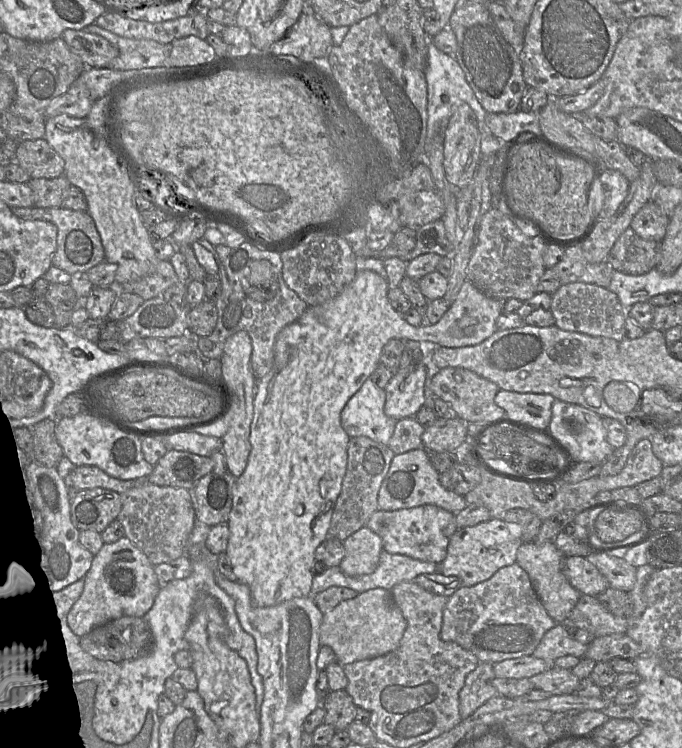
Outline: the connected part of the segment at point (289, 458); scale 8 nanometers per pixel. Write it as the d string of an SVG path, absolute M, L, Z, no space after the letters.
M370 270L357 271L353 281L335 298L316 305L308 306L302 316L295 322L284 327L277 335L274 344L274 364L269 373L256 381L256 391L253 401L253 420L250 427L249 441L251 451L243 473L236 479L233 491L232 508L227 524L230 530L228 546L225 551L237 582L249 586L254 603L259 607L270 607L281 602L298 597L311 596L311 585L314 575L312 566L315 560L316 548L328 538L328 530L335 503L342 488L342 482L347 468L347 449L350 437L341 425L341 411L347 401L360 389L362 384L373 373L379 364L380 355L385 344L391 339L415 340L424 346L437 347L465 347L477 345L497 330L497 319L503 313L499 299L494 299L480 291L468 279L463 283L456 299L449 306L446 313L436 324L414 327L403 315L398 313L388 299L389 285L387 280Z

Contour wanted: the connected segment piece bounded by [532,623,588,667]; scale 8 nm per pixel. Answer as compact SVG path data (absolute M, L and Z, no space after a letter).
M557 623L545 633L532 655L544 660L548 667L554 667L557 658L566 655L583 658L587 649L587 644L570 638L566 628L561 623Z

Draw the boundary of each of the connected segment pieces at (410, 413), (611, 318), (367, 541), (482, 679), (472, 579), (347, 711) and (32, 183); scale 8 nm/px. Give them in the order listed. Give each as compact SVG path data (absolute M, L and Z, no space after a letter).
M416 361L406 368L400 368L384 388L385 414L395 420L415 417L425 404L425 380L427 365Z
M583 282L561 285L552 295L550 310L555 318L555 325L562 330L607 337L616 341L626 338L627 310L617 295L608 288Z
M362 527L343 541L345 556L339 568L352 577L373 573L383 551L382 539L371 529Z
M479 662L465 678L459 692L459 712L461 719L468 718L487 700L497 695L493 686L495 678L492 663Z
M490 519L472 527L457 529L448 544L446 558L435 573L457 577L462 587L477 585L490 579L499 569L516 563L521 544L520 528L502 519Z
M346 690L331 691L320 706L326 711L324 723L331 725L336 732L347 730L354 721L357 706Z
M61 175L57 178L31 178L27 185L34 194L34 206L38 208L57 208L61 206L70 185L68 179Z

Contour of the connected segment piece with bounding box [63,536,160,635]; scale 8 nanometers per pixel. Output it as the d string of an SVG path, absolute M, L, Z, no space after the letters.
M123 536L113 543L104 543L93 556L78 596L64 611L64 625L72 635L79 635L123 616L143 617L151 608L159 589L160 583L154 566L127 537Z

